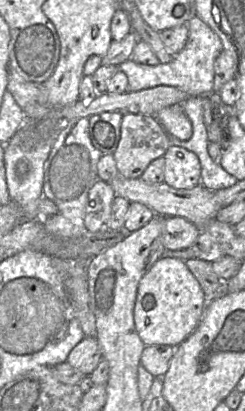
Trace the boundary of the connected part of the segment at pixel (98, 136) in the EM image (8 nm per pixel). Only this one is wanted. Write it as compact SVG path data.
M102 112L89 120L89 137L92 145L103 155L113 155L119 139L123 115L118 112Z

